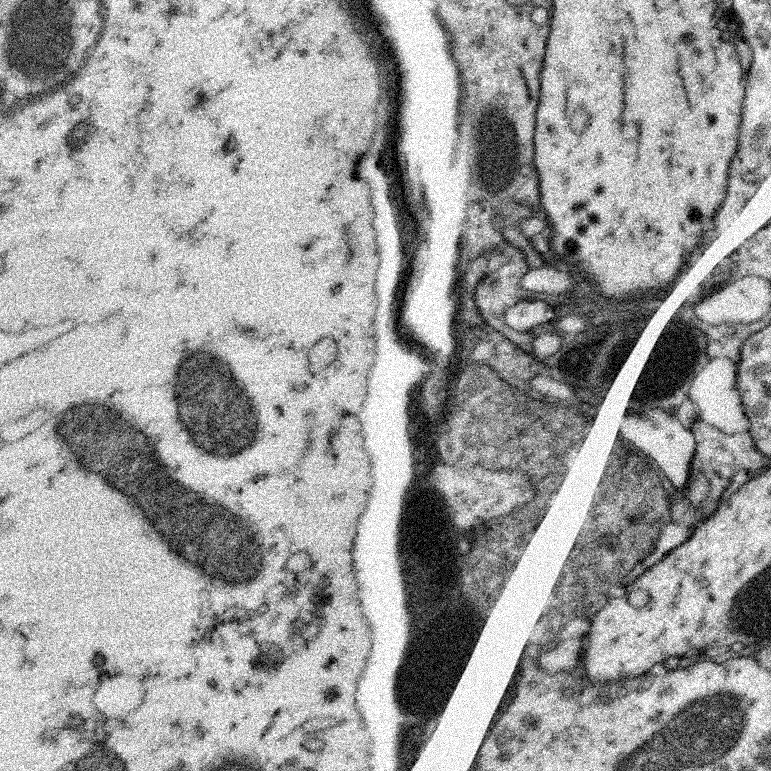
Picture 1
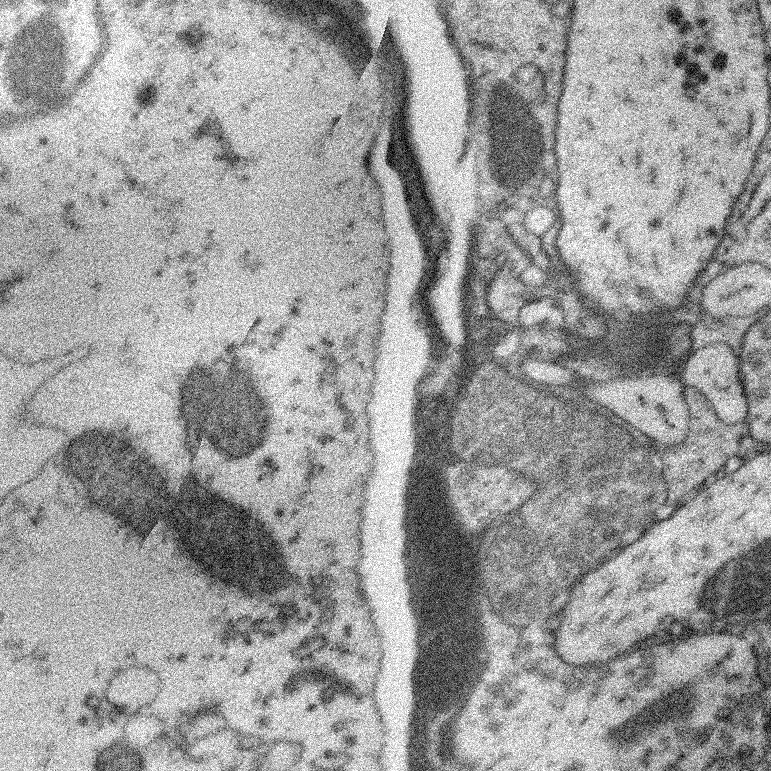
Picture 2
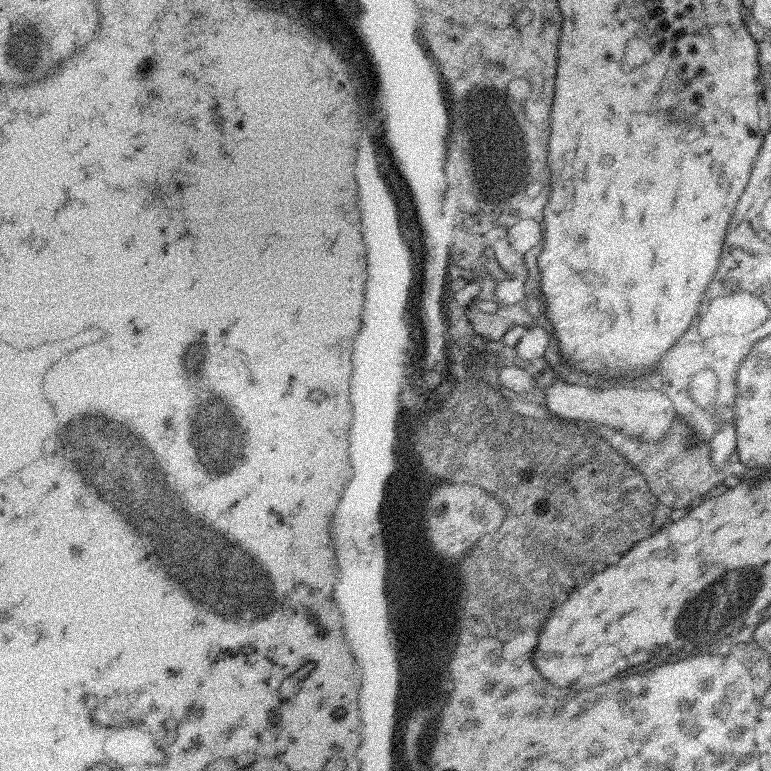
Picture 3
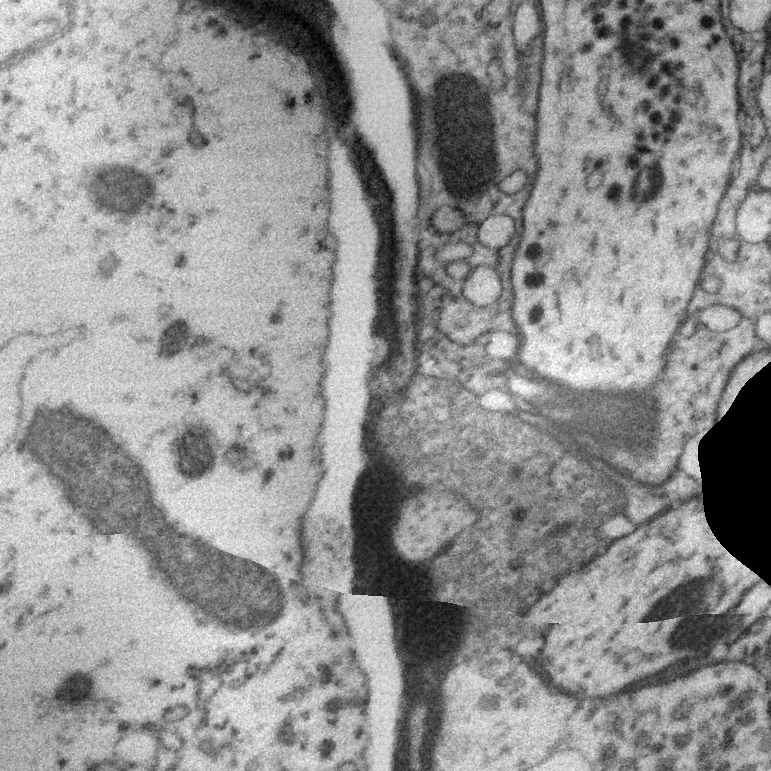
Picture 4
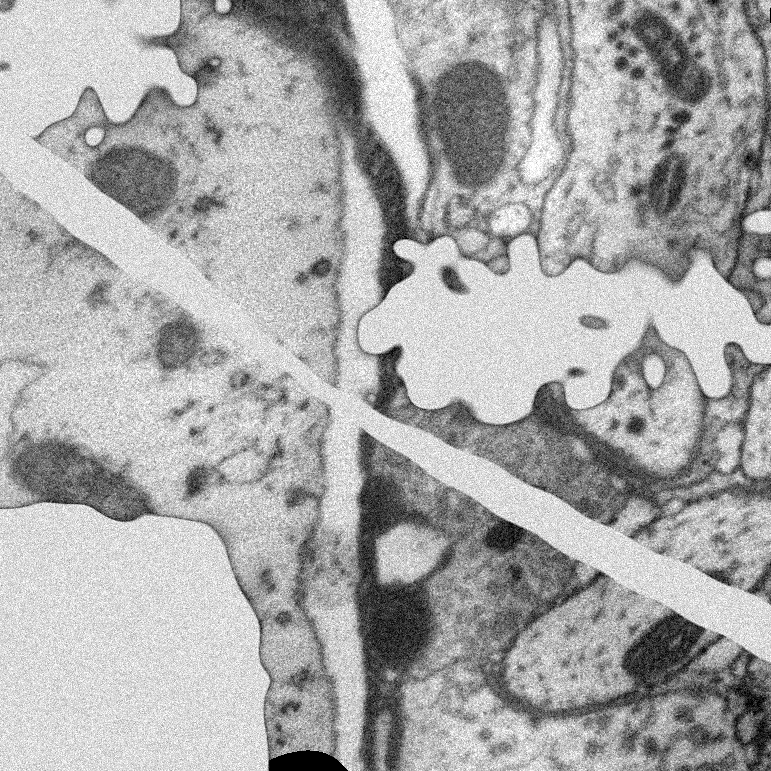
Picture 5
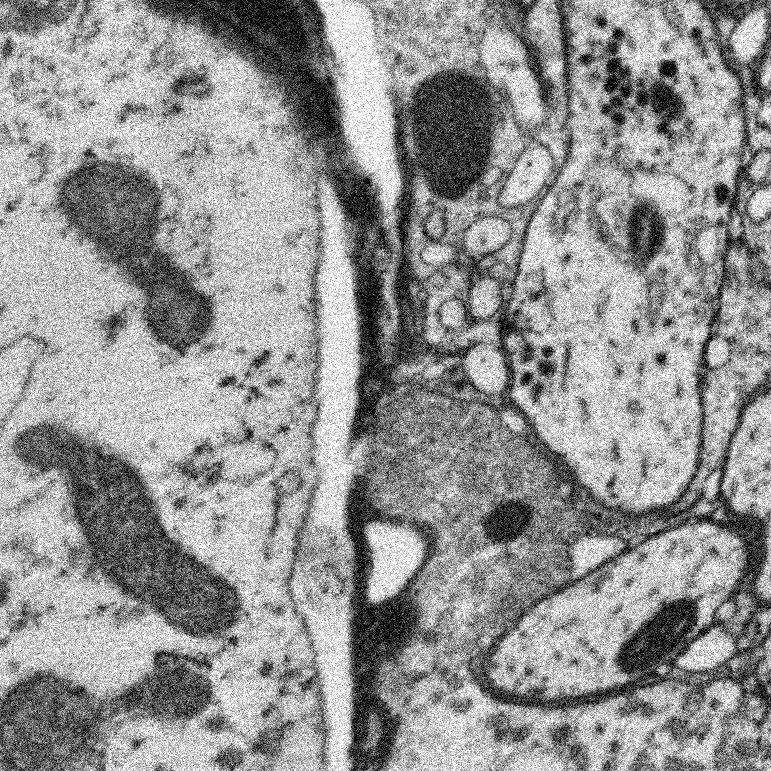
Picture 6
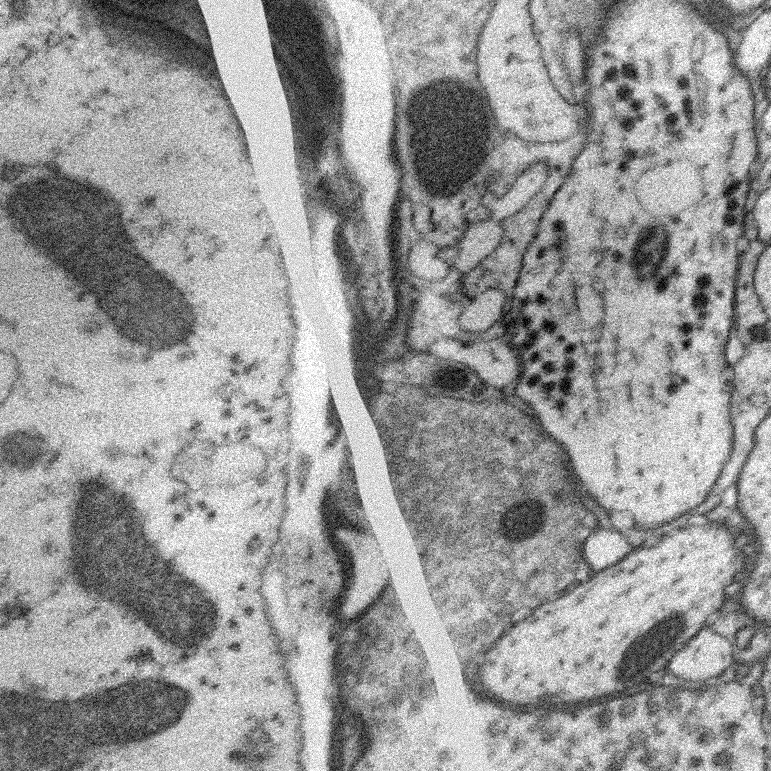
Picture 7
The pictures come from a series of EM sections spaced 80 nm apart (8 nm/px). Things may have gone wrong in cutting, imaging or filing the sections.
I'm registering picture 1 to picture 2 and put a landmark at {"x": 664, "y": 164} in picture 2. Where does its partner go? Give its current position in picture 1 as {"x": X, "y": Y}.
{"x": 642, "y": 171}

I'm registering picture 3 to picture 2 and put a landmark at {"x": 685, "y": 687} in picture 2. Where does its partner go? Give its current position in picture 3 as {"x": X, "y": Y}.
{"x": 678, "y": 703}

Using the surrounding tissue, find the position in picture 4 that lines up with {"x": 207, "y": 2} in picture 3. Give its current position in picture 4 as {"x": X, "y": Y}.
{"x": 189, "y": 0}

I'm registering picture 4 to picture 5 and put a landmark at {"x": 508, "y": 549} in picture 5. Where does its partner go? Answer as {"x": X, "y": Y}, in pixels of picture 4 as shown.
{"x": 500, "y": 531}

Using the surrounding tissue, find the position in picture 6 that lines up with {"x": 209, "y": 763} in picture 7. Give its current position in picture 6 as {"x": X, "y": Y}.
{"x": 224, "y": 758}

